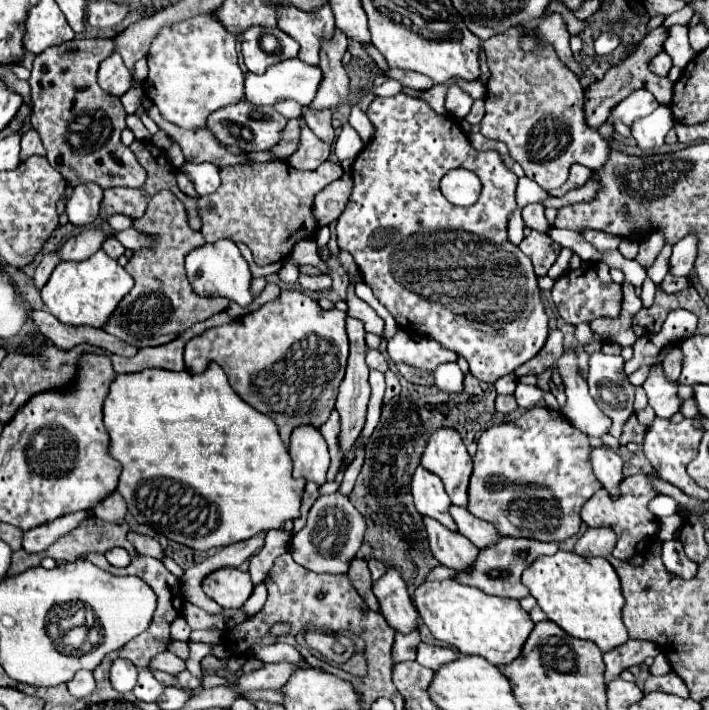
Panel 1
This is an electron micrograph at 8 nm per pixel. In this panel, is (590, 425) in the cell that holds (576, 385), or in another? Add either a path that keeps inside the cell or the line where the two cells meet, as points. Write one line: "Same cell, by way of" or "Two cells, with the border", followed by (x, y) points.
Same cell, by way of (579, 405)

